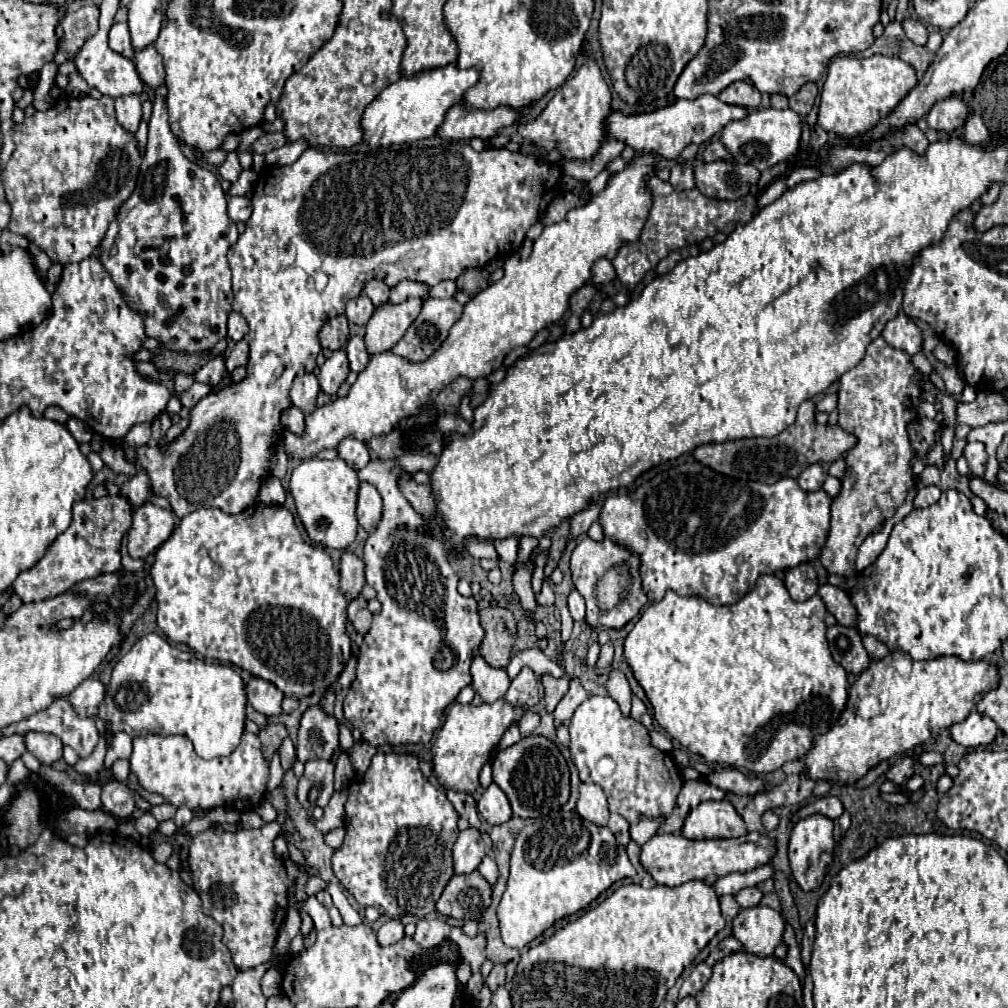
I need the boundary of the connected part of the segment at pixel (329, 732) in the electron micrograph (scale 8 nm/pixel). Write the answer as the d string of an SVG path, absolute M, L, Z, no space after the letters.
M311 706L303 712L297 732L297 760L331 760L339 750L339 722L323 706Z

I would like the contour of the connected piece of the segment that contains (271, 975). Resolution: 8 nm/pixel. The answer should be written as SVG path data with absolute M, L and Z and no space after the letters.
M273 968L263 976L261 988L263 988L265 998L271 998L271 996L281 992L281 972L279 972L279 968Z

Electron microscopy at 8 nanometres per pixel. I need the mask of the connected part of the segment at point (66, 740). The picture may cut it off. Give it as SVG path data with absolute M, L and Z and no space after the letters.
M59 698L47 710L41 710L25 720L7 726L1 734L11 736L25 734L29 730L51 732L59 736L63 744L71 746L79 754L79 758L91 756L101 738L99 730L95 728L95 718L79 718L67 698Z

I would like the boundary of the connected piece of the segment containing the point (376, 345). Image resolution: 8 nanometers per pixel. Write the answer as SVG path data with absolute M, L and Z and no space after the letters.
M407 298L399 304L381 304L367 324L365 344L371 354L391 350L407 332L411 322L419 316L423 298Z

